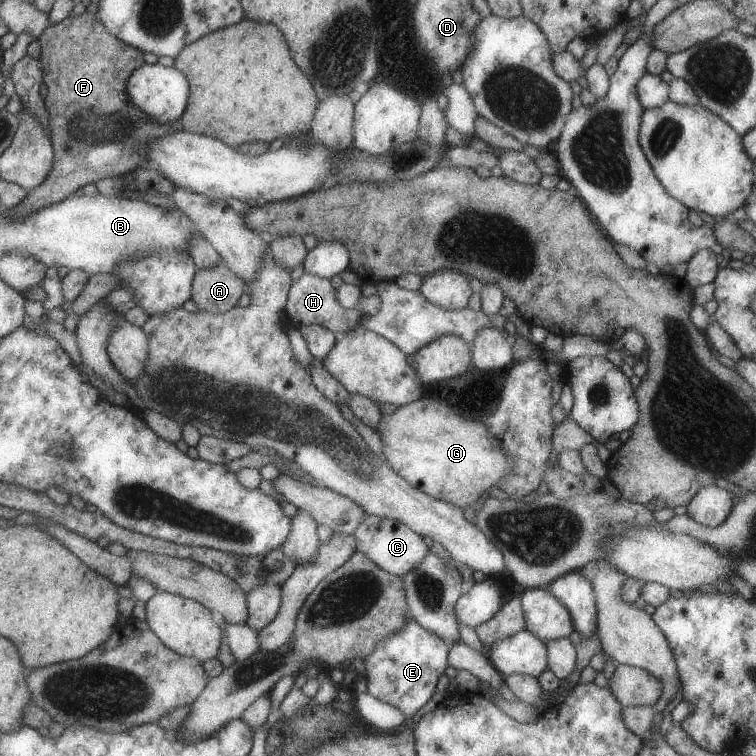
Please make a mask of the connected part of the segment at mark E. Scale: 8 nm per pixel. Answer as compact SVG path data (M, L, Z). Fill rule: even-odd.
M412 617L402 632L382 640L374 654L363 662L367 670L370 693L388 704L404 711L406 716L416 718L416 712L434 696L436 682L448 668L448 646L442 638L428 632Z

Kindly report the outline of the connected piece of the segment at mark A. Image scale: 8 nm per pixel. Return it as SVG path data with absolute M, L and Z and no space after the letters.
M226 263L212 270L202 270L196 276L193 290L193 300L197 303L200 311L211 312L212 314L228 314L241 304L242 297L251 292L248 282Z

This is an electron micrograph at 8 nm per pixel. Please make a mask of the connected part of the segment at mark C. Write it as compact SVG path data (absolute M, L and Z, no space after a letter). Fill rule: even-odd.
M369 515L367 519L358 527L358 548L368 558L372 558L380 568L388 570L390 574L406 576L412 570L416 570L424 558L428 556L431 548L425 544L424 536L416 534L411 526L400 522L395 518L382 518L378 515Z

